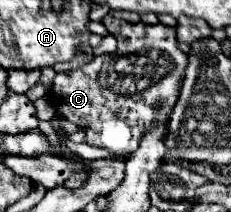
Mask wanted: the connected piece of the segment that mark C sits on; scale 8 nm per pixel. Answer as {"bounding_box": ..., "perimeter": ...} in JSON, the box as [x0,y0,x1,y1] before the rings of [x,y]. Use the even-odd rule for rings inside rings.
{"bounding_box":[49,16,187,156],"perimeter":[[[105,16],[101,24],[117,38],[117,50],[113,54],[103,54],[95,56],[93,62],[85,64],[85,68],[75,68],[69,72],[61,72],[55,76],[49,98],[55,106],[55,110],[73,122],[79,130],[85,130],[85,142],[91,146],[101,146],[113,156],[129,156],[133,148],[139,146],[141,136],[157,122],[157,112],[155,112],[155,102],[163,100],[161,106],[161,122],[167,120],[171,114],[185,76],[185,66],[187,66],[187,54],[183,54],[177,48],[177,36],[175,30],[165,26],[165,24],[131,24],[113,16]]]}

